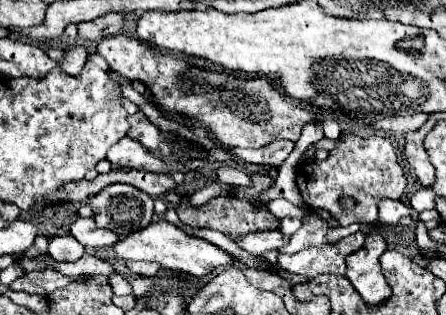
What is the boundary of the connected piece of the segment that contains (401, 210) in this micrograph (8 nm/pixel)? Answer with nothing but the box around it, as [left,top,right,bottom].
[379,198,411,226]

